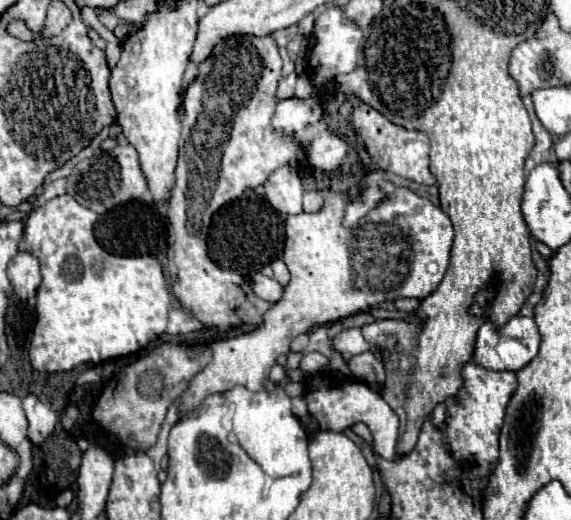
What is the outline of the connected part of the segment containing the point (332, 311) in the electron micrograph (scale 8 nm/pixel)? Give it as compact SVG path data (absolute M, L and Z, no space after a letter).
M397 185L397 197L393 197L393 201L385 201L385 205L379 205L375 211L371 211L363 219L363 229L345 229L341 225L341 217L345 211L343 195L335 191L323 191L323 197L325 197L325 205L319 213L289 215L285 221L287 239L285 239L283 261L291 273L291 281L285 285L283 297L267 309L263 321L253 331L217 341L213 345L213 359L203 371L199 371L189 381L189 387L181 397L181 405L179 405L181 419L187 417L193 409L197 409L207 395L223 393L227 389L233 389L235 385L243 385L249 391L265 389L269 381L269 371L277 363L277 357L287 355L291 341L297 335L307 333L313 325L325 325L345 319L359 311L367 311L383 301L395 301L401 297L425 299L441 283L449 265L454 228L447 213L443 213L427 197L419 197L413 191Z

